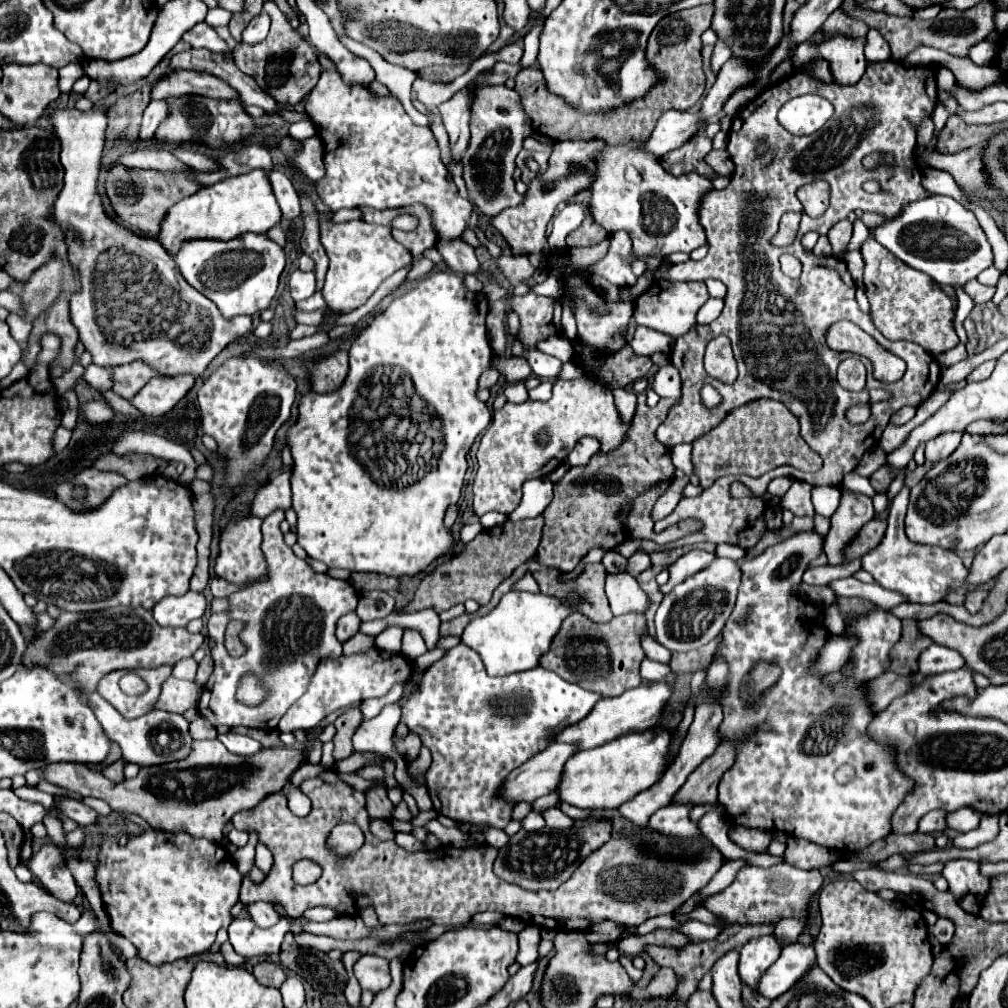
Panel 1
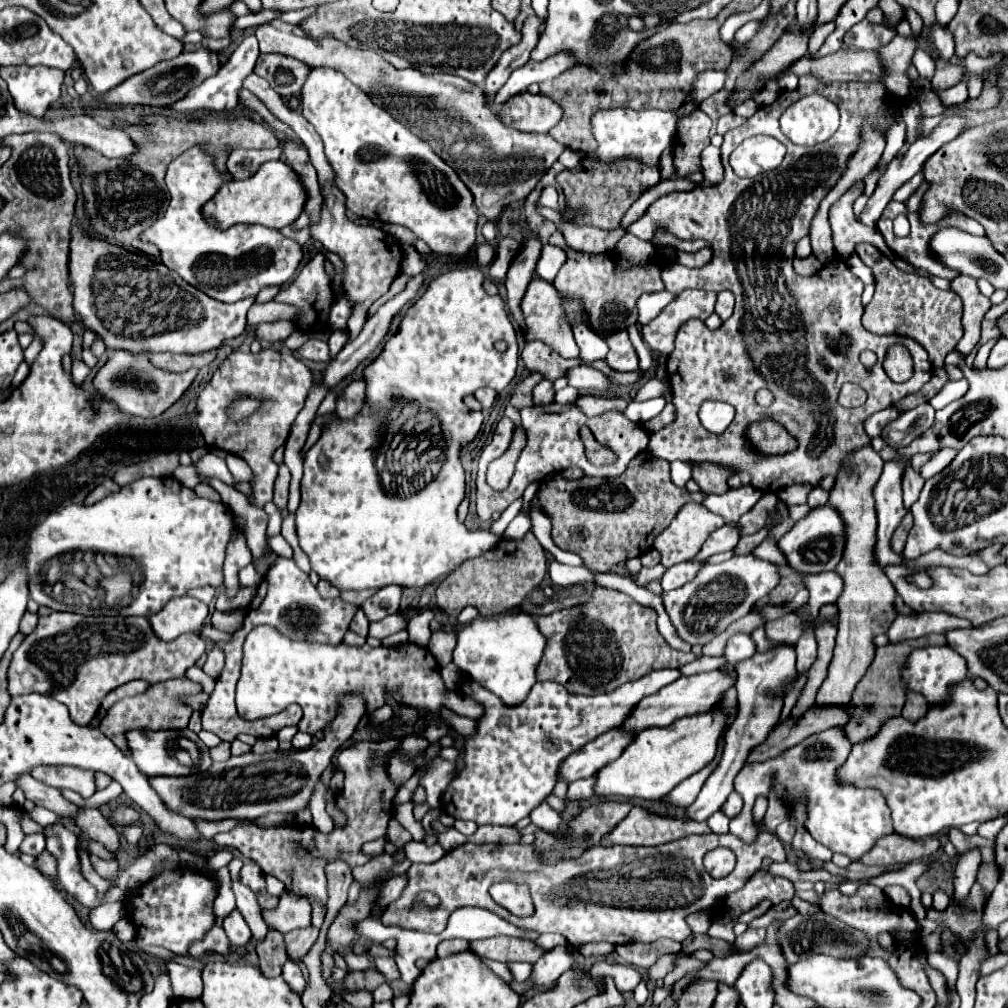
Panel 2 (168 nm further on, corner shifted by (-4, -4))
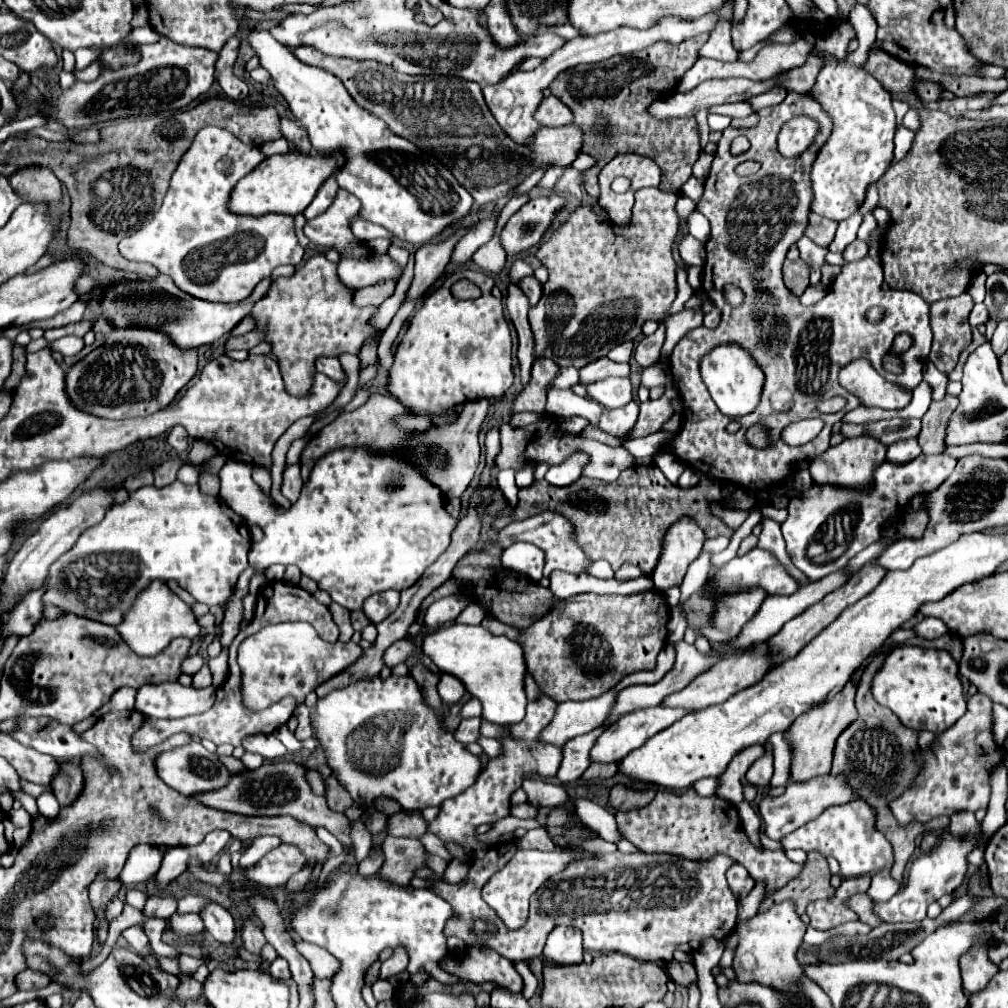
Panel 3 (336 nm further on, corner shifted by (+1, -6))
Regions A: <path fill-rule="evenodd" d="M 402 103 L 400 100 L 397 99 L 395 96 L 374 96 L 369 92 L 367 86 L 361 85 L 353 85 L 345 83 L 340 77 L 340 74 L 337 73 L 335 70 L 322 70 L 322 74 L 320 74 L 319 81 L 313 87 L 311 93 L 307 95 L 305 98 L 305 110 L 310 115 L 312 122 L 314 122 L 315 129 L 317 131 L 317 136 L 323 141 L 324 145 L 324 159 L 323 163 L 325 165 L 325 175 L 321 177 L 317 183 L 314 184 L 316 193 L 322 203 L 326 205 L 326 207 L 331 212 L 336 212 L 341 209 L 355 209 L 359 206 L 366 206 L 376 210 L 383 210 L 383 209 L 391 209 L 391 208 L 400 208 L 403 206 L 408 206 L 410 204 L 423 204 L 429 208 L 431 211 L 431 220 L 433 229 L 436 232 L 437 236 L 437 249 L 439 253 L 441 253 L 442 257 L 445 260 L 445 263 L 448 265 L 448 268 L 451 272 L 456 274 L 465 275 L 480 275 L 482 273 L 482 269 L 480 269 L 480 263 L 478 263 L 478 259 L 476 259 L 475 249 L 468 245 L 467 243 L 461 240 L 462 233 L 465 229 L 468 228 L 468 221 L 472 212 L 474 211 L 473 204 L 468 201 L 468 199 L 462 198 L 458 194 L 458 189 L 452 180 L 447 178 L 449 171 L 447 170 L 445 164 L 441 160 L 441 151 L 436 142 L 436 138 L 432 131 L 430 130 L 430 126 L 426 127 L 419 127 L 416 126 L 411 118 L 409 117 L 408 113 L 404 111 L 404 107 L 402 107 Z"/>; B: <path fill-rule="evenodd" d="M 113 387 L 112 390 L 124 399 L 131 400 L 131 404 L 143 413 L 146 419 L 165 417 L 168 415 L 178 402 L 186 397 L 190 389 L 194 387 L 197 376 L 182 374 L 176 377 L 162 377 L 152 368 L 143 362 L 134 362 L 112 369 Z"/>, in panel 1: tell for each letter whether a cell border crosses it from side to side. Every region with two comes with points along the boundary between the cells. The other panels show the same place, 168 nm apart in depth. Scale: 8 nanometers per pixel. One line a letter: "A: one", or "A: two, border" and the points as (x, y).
A: one
B: two, border (157, 375), (153, 376), (131, 399)

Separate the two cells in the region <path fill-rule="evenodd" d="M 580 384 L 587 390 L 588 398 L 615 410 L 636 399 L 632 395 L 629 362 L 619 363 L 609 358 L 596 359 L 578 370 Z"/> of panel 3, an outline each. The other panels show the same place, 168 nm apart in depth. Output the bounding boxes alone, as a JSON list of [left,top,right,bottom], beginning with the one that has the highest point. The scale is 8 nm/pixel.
[[578,358,631,383],[580,376,636,410]]

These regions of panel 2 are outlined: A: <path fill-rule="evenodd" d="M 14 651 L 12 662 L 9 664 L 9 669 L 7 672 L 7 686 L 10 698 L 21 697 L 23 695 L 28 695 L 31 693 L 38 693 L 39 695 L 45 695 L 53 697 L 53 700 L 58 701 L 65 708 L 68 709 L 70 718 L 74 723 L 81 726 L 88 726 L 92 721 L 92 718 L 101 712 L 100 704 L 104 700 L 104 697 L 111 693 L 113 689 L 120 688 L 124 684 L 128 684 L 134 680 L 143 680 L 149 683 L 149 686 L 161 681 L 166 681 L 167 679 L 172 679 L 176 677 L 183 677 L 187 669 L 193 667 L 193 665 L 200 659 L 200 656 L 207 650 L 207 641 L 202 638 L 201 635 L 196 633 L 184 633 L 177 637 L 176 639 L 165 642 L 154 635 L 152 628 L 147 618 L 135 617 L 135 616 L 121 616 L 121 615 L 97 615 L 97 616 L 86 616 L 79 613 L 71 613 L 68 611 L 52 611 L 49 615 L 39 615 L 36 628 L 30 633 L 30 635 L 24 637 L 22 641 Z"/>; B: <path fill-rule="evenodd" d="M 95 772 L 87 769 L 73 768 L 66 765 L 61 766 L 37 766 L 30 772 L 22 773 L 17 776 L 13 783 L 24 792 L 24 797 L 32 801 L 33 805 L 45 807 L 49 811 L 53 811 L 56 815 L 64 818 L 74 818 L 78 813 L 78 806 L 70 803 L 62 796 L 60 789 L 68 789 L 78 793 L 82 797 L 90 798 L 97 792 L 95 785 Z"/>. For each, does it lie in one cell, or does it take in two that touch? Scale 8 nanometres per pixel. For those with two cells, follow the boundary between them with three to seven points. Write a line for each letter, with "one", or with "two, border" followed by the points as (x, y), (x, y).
A: one
B: two, border (29, 774), (37, 780), (59, 789)

